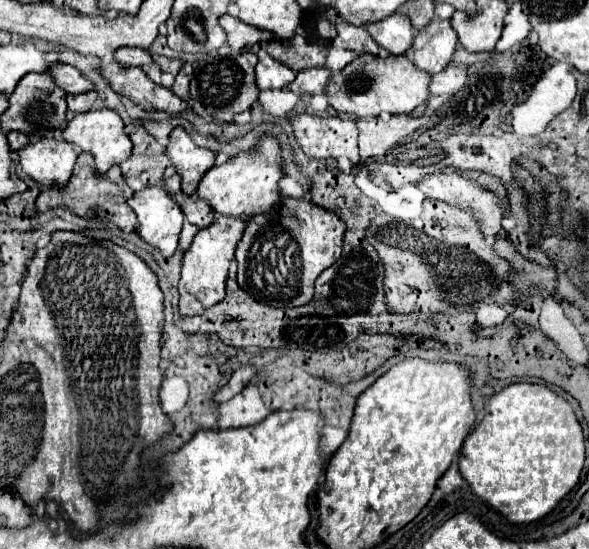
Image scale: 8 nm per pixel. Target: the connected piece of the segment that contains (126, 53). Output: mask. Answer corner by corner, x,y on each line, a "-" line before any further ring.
127,46
127,48
119,48
119,50
115,52
115,62
119,62
119,64
125,66
125,68
131,68
131,66
151,64
153,58
151,58
149,52
143,50
143,48
131,48
131,46

